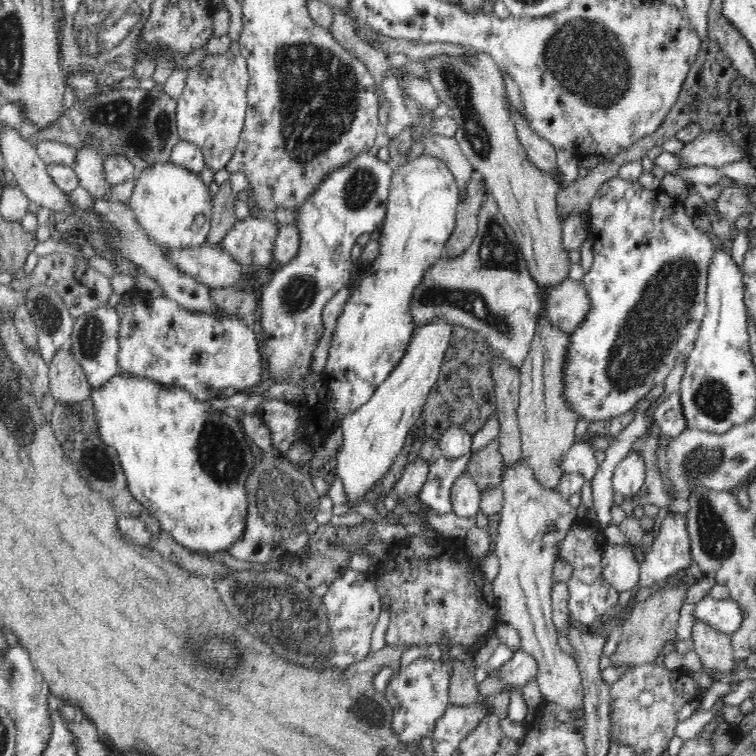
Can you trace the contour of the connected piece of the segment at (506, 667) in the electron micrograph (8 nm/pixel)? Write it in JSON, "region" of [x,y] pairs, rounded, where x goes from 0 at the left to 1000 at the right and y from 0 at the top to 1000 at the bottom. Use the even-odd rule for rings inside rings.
{"region":[[[688,860],[679,864],[676,872],[661,880],[655,888],[668,905],[668,910],[677,914],[685,907],[693,907],[696,901],[709,897],[712,880],[702,865]]]}

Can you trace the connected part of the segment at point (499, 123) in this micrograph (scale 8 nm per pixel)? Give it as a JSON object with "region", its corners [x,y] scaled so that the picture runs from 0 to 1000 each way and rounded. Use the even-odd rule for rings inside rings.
{"region":[[[627,67],[627,74],[585,71],[558,81],[567,93],[569,111],[582,132],[594,140],[595,152],[604,161],[602,192],[611,197],[642,239],[661,280],[680,303],[706,374],[714,377],[714,382],[738,380],[753,368],[755,354],[753,333],[745,328],[745,302],[735,276],[738,242],[702,214],[687,189],[663,90],[647,71],[634,67]]]}

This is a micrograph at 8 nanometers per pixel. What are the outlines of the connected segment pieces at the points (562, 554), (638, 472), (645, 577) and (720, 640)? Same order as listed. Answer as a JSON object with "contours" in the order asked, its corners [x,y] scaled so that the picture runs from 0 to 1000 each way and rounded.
{"contours":[[[[762,687],[754,702],[743,716],[742,726],[737,730],[737,741],[747,741],[757,746],[758,758],[750,769],[753,780],[753,810],[761,823],[767,823],[774,831],[792,820],[795,815],[812,802],[819,783],[807,775],[798,763],[795,741],[802,721],[799,702],[790,693]]],[[[833,597],[810,624],[810,643],[825,659],[841,656],[852,640],[854,618],[852,607],[841,597]]],[[[882,676],[865,706],[865,717],[845,747],[845,778],[860,778],[914,749],[914,714],[909,688],[901,679]]],[[[921,817],[915,829],[917,858],[937,886],[966,892],[974,884],[967,843]]]]}

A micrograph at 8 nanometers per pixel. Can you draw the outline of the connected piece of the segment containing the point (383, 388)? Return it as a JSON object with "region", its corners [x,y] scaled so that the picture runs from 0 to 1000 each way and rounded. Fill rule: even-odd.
{"region":[[[575,422],[569,429],[548,434],[545,450],[524,488],[500,511],[484,534],[450,553],[454,586],[444,599],[443,630],[452,635],[464,677],[492,649],[495,640],[505,635],[516,614],[532,598],[566,521],[579,504],[598,433],[590,422]]]}

